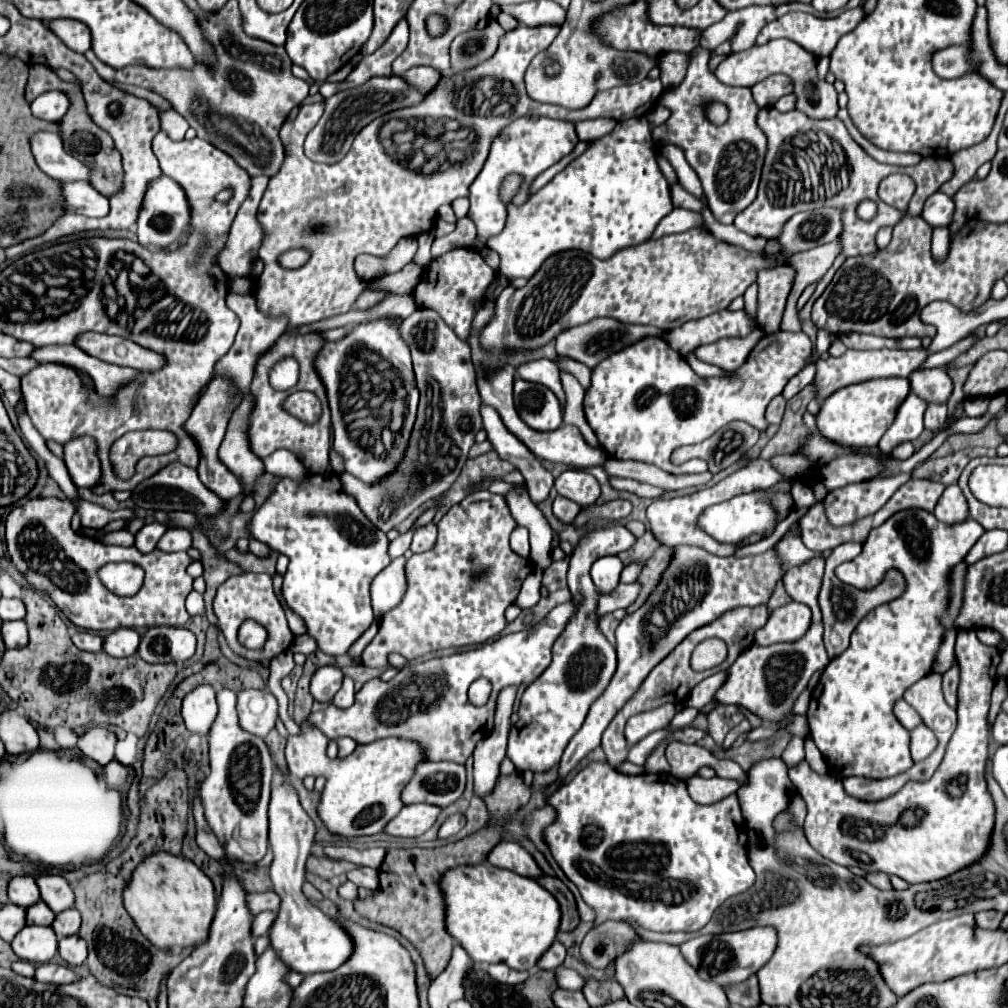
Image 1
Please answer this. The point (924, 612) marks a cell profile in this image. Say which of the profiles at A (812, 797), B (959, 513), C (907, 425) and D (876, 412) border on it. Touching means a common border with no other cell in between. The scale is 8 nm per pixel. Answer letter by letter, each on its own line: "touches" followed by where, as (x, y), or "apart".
A: touches (834, 776)
B: touches (948, 523)
C: apart
D: apart

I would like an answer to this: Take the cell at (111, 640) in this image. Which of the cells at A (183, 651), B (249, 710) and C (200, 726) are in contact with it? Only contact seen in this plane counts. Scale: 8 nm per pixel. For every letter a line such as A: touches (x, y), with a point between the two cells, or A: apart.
A: touches (137, 644)
B: apart
C: apart

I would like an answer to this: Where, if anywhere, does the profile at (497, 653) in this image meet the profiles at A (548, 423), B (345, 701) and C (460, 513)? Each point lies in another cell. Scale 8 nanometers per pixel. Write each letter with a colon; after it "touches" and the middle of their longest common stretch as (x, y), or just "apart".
A: apart
B: touches (345, 708)
C: touches (418, 659)

